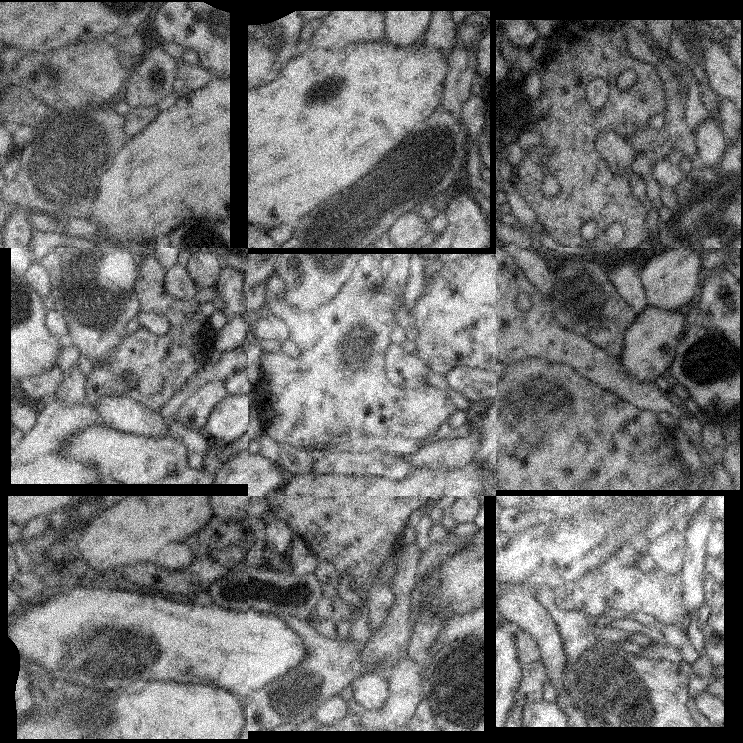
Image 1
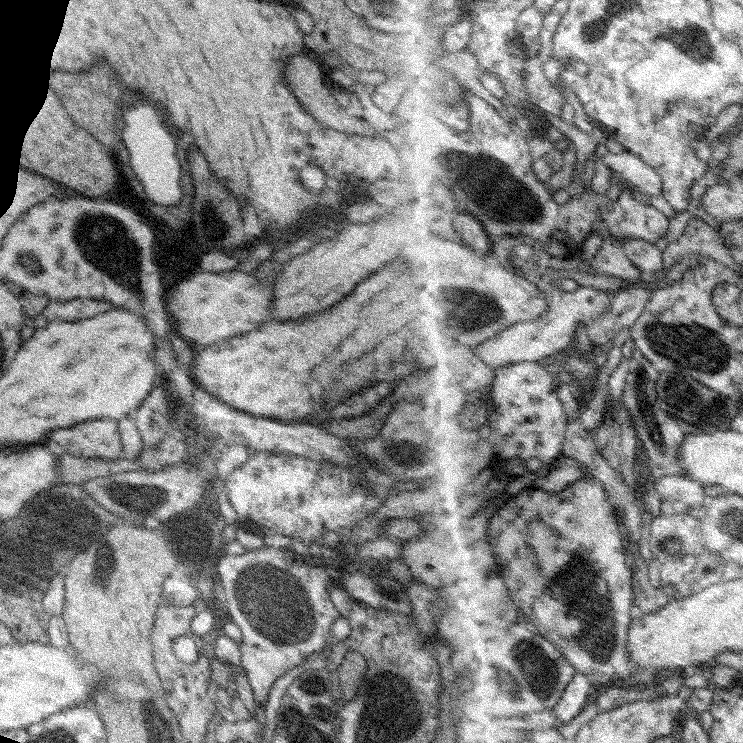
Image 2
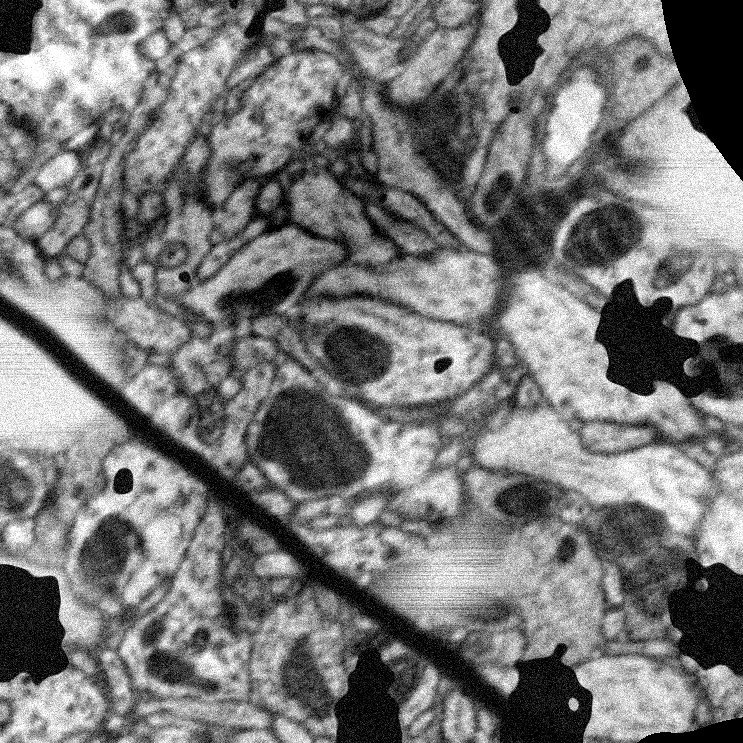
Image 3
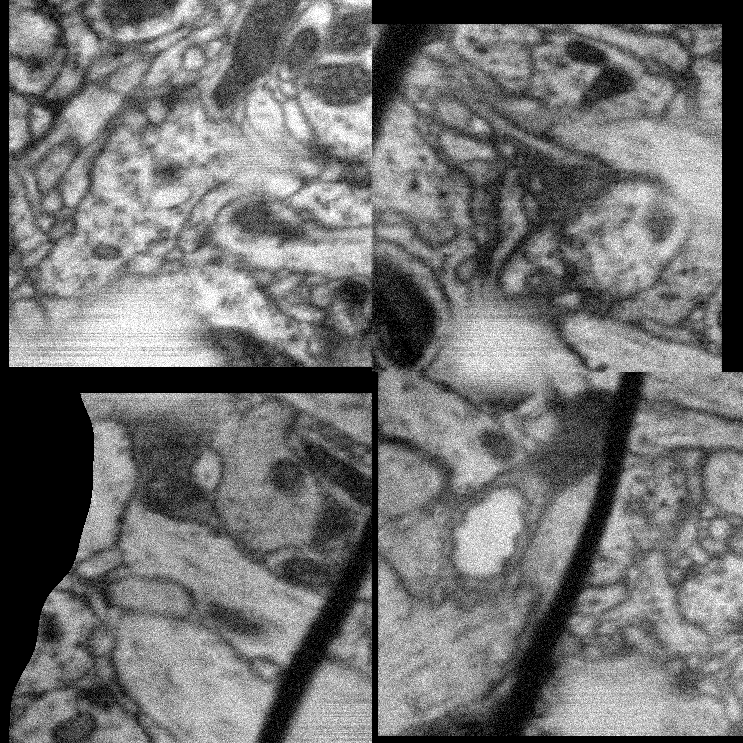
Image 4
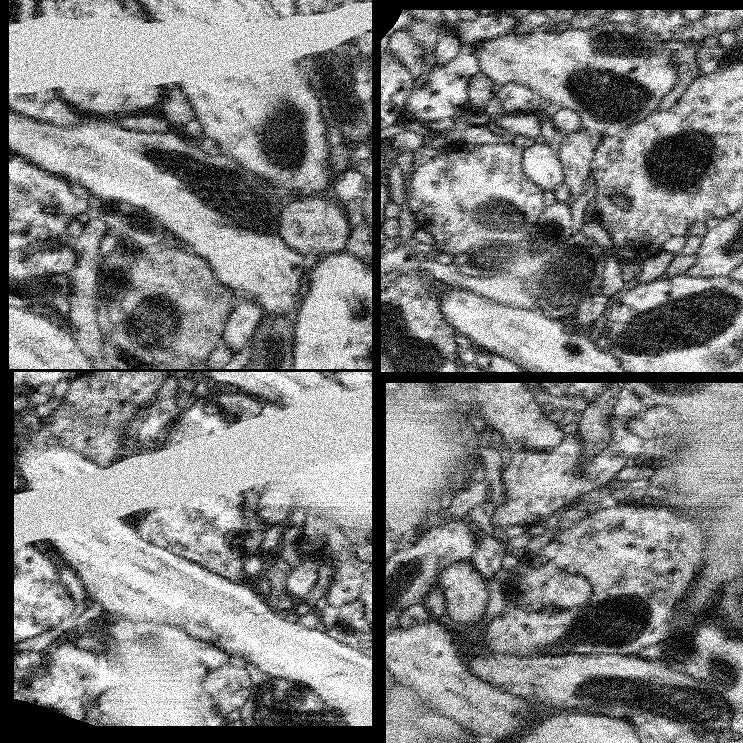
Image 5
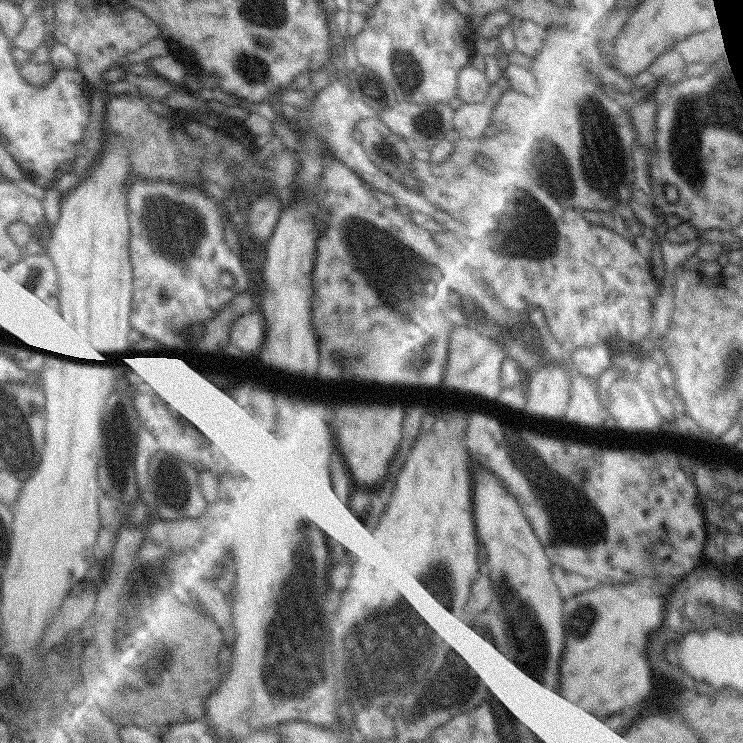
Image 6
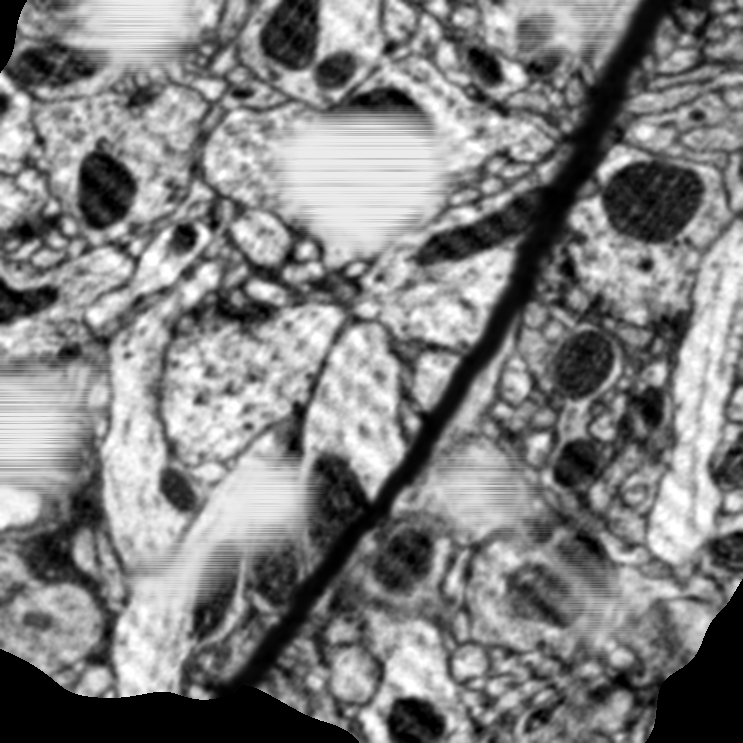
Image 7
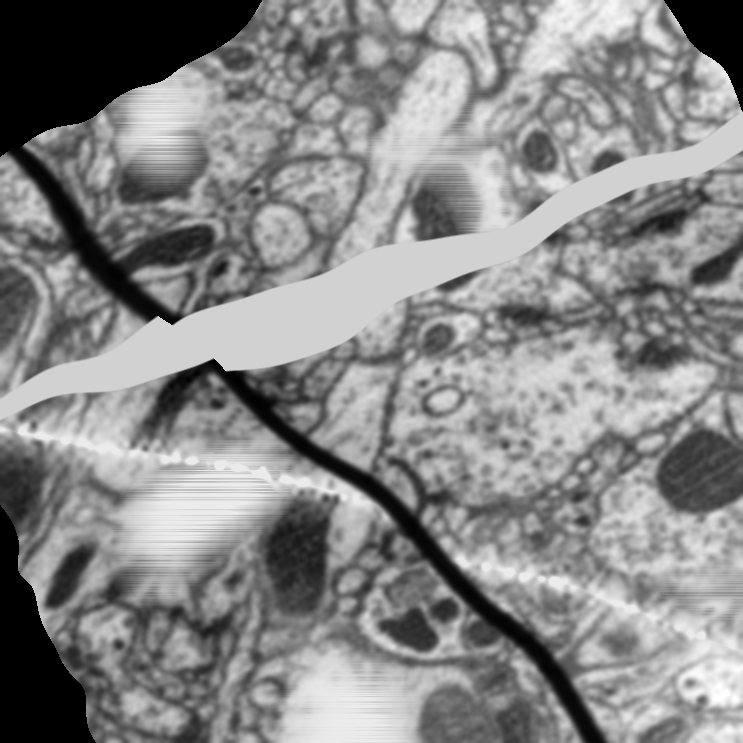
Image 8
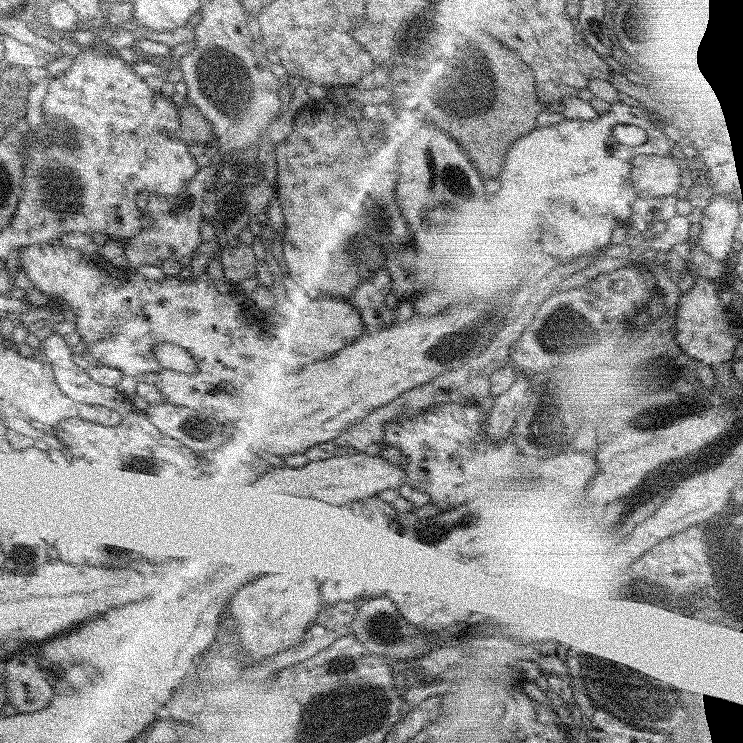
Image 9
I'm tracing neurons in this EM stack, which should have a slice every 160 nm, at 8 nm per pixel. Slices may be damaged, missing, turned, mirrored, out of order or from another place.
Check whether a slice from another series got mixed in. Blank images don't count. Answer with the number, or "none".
1

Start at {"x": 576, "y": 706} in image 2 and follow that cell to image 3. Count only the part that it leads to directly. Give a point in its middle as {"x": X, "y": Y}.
{"x": 120, "y": 687}

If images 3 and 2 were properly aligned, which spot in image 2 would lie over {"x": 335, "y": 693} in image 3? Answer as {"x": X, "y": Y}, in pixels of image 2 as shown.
{"x": 352, "y": 739}

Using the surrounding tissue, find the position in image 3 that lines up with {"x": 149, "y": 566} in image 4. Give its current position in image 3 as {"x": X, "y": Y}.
{"x": 642, "y": 456}

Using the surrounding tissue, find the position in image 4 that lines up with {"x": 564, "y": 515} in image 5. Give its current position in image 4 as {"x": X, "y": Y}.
{"x": 660, "y": 580}

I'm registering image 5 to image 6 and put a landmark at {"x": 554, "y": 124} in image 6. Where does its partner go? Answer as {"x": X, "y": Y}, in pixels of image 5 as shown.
{"x": 591, "y": 81}

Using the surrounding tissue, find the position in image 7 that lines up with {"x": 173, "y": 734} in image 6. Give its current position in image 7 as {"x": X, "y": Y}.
{"x": 504, "y": 660}

